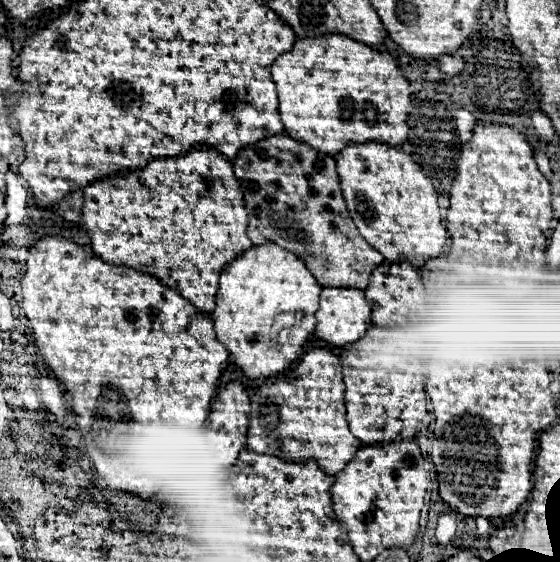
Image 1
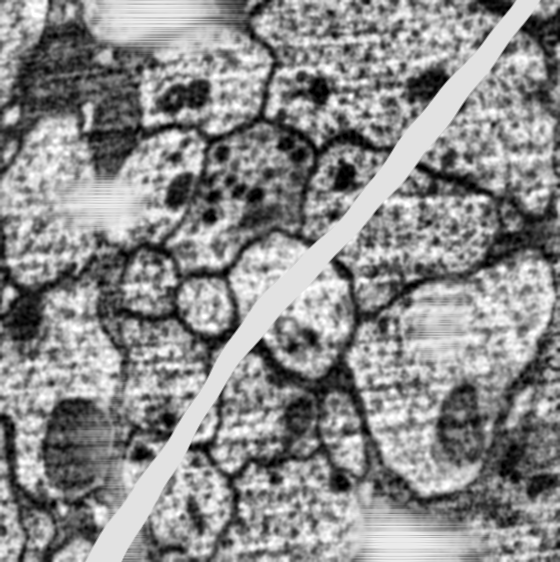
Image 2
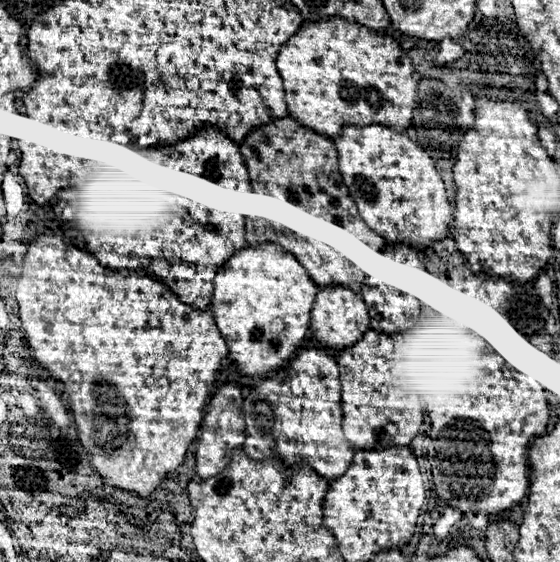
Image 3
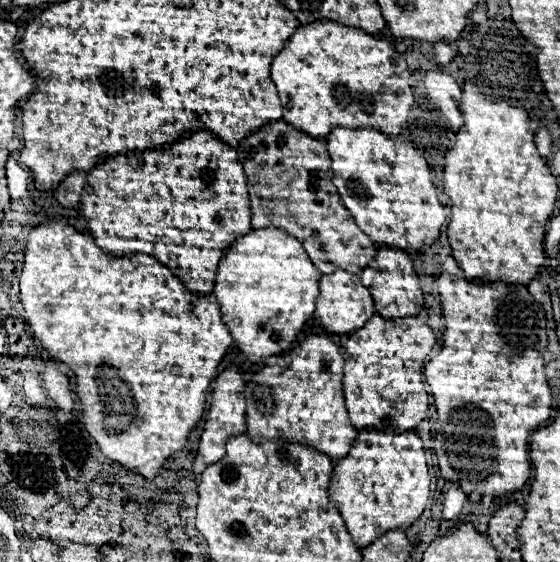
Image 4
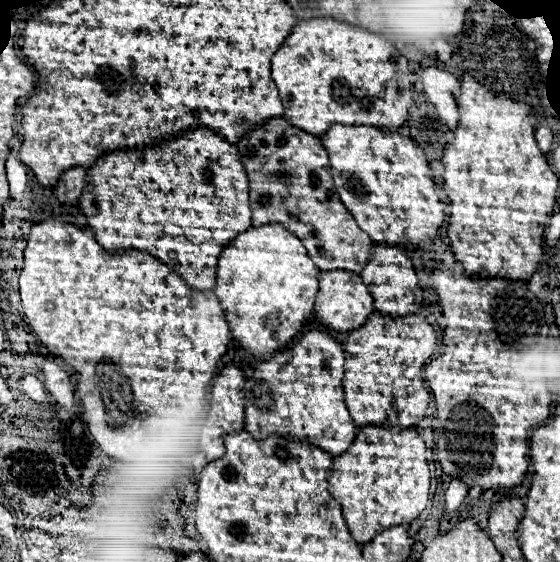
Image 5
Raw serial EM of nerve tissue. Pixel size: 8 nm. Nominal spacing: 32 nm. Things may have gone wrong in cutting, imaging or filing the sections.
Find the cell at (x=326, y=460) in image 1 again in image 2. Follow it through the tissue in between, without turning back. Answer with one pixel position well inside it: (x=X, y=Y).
(x=267, y=416)

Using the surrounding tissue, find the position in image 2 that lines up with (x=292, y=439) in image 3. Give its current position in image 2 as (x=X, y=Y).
(x=268, y=433)

